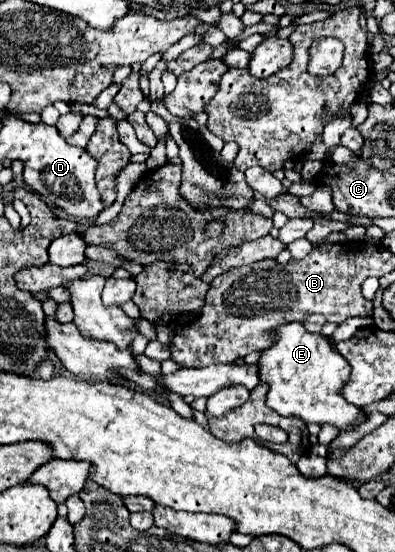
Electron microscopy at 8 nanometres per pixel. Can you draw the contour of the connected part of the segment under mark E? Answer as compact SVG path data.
M290 323L276 329L276 343L262 351L258 361L262 383L270 385L268 407L280 415L294 415L306 425L334 425L340 431L356 431L366 419L360 407L348 403L342 387L348 383L350 365L320 333L304 331L302 323Z

